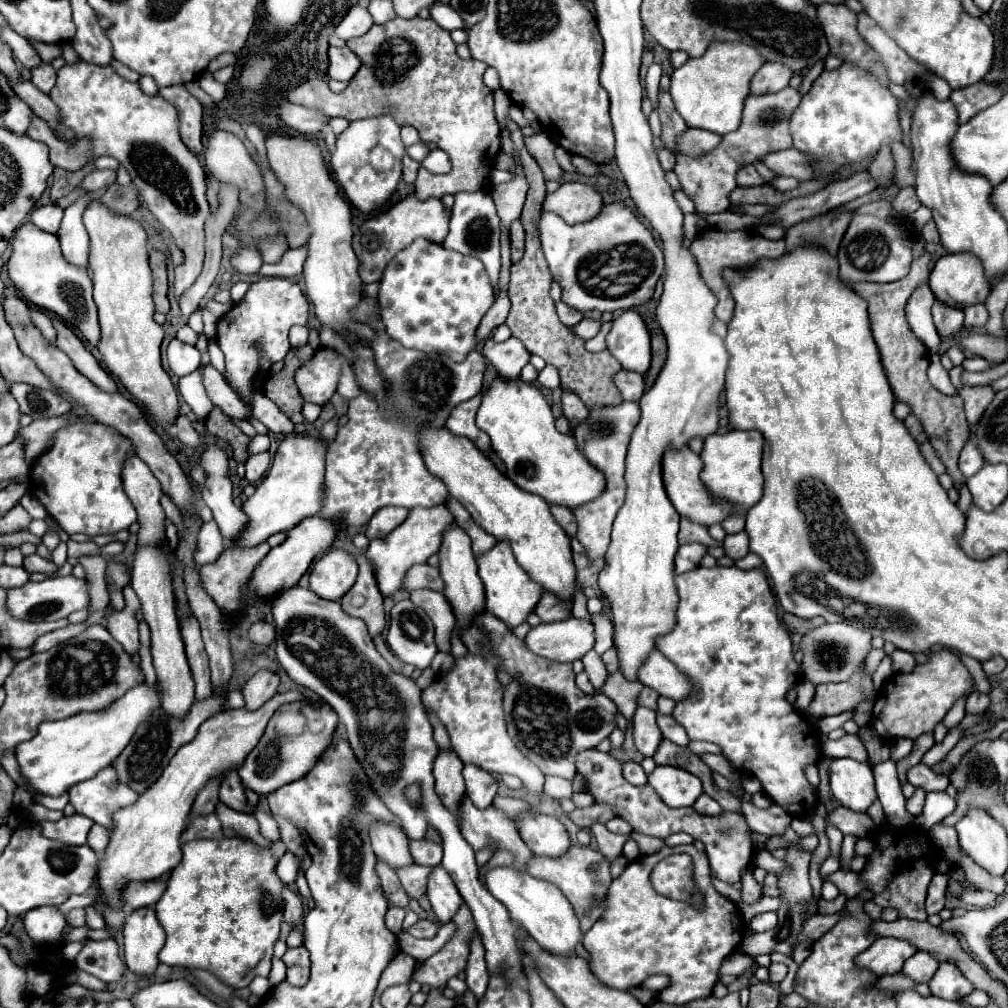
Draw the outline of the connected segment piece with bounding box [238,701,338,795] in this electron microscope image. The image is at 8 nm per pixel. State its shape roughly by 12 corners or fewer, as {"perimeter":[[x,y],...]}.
{"perimeter":[[304,701],[282,711],[238,769],[270,795],[304,777],[332,741],[338,715]]}

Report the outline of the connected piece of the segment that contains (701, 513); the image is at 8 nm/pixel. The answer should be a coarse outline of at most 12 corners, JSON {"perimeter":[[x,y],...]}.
{"perimeter":[[688,445],[666,449],[662,479],[680,515],[708,527],[730,513],[698,477]]}

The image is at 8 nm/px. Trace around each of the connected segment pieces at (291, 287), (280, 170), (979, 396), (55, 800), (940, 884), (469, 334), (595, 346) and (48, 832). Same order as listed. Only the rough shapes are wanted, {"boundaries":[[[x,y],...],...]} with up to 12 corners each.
{"boundaries":[[[280,277],[252,283],[218,319],[224,377],[248,407],[260,361],[288,353],[308,299]],[[310,137],[268,163],[310,225],[306,295],[342,331],[360,301],[350,205]],[[962,387],[958,395],[964,399],[970,431],[994,397],[994,389]],[[36,795],[36,801],[44,807],[62,811],[68,803],[68,795],[44,797]],[[934,873],[926,897],[926,913],[944,909],[948,881]],[[422,237],[388,263],[382,323],[464,361],[492,301],[476,257]],[[612,321],[604,323],[596,337],[586,341],[586,349],[604,351]],[[78,813],[42,823],[42,833],[68,845],[84,845],[92,819]]]}

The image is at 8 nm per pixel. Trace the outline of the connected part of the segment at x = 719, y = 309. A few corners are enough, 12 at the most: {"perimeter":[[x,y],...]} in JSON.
{"perimeter":[[706,231],[690,253],[718,299],[716,317],[730,321],[734,301],[722,269],[780,257],[784,239],[746,231]]}

